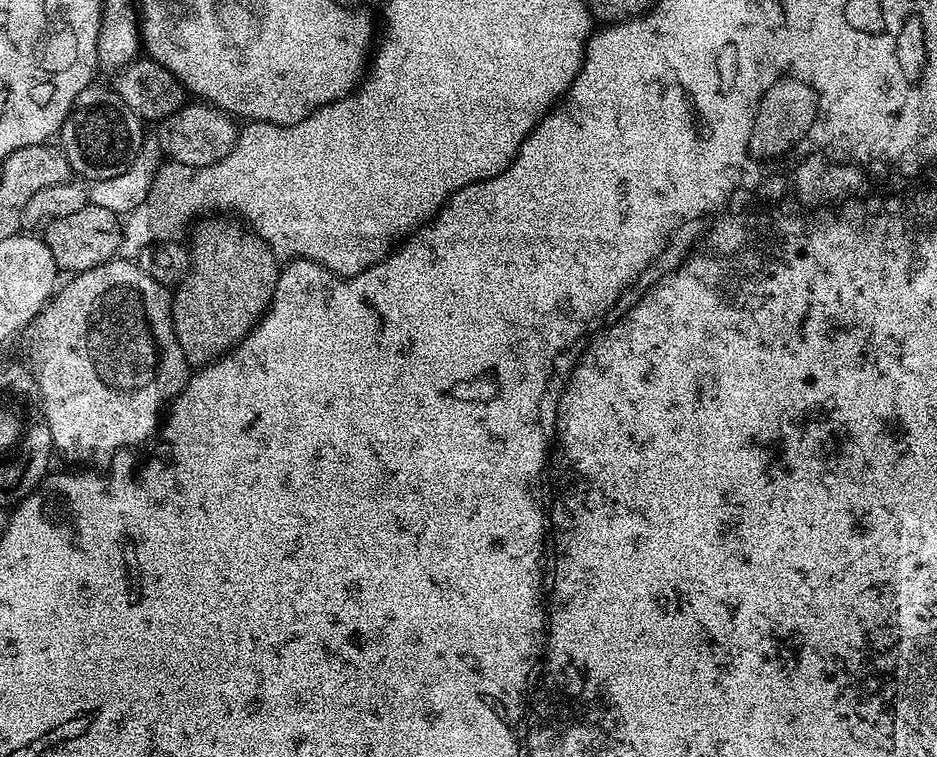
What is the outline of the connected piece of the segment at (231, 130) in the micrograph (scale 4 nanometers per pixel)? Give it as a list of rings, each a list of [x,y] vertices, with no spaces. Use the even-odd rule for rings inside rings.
[[[204,102],[185,103],[176,111],[164,117],[155,125],[154,133],[161,143],[161,150],[169,161],[180,166],[205,169],[209,164],[221,159],[236,144],[238,124],[231,115]]]

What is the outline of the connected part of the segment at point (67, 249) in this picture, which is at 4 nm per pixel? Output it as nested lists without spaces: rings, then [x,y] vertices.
[[[92,203],[82,206],[82,210],[74,210],[74,214],[66,214],[66,218],[51,220],[44,228],[42,239],[50,250],[57,269],[68,271],[68,274],[85,272],[117,255],[120,244],[123,242],[121,217],[115,212],[103,209],[102,206]]]

